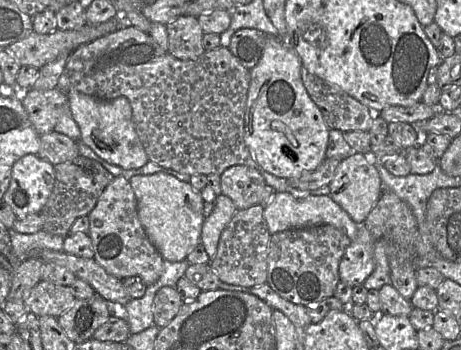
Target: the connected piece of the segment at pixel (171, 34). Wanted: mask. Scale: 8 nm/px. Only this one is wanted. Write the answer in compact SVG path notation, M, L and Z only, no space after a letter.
M181 16L165 25L168 34L168 53L183 61L198 59L204 52L203 31L198 19Z

